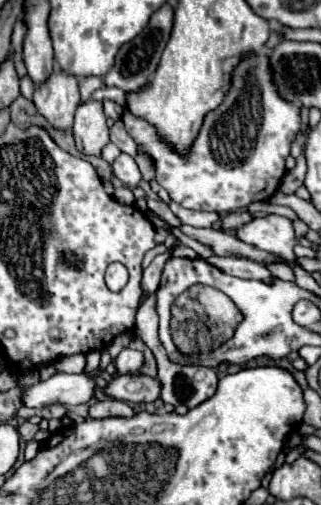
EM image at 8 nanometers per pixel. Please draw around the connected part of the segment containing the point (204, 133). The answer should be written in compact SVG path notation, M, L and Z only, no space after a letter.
M265 53L241 59L233 71L231 89L225 101L207 113L187 157L157 139L155 129L147 121L137 119L127 111L123 113L123 121L139 149L153 159L157 183L169 197L185 209L215 213L231 213L247 209L255 201L271 199L287 171L285 159L301 129L299 109L277 95Z

